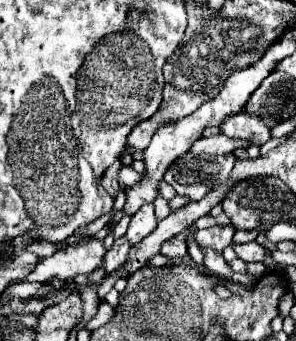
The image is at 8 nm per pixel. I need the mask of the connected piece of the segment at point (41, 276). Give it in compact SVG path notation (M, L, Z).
M89 236L83 242L69 244L61 252L43 258L43 262L39 262L39 266L23 280L27 282L49 282L53 278L71 280L77 274L87 274L95 270L101 264L105 252L107 252L105 242L97 240L95 236Z

